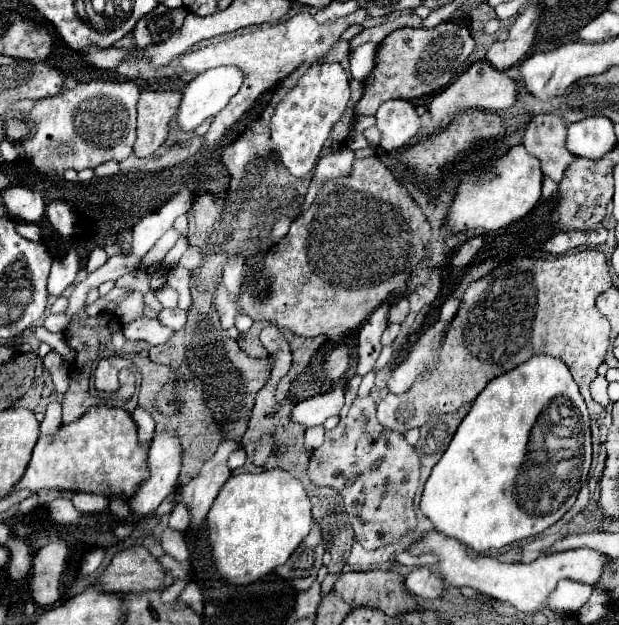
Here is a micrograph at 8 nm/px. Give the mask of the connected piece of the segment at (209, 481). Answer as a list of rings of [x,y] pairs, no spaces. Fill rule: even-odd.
[[[226,437],[218,445],[218,451],[214,453],[214,457],[204,463],[200,473],[190,483],[186,483],[176,491],[176,501],[188,505],[192,511],[192,523],[190,523],[192,529],[198,529],[202,525],[208,509],[212,507],[212,501],[216,499],[222,485],[228,481],[230,469],[226,461],[232,451],[238,447],[239,444],[232,437]]]

